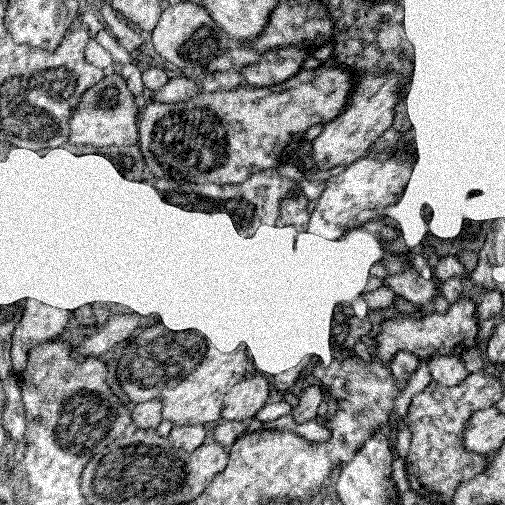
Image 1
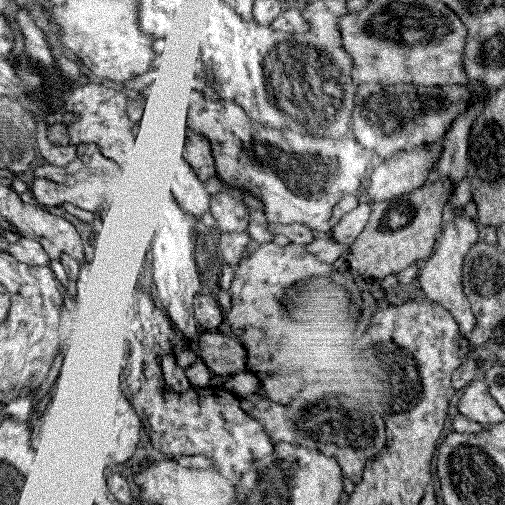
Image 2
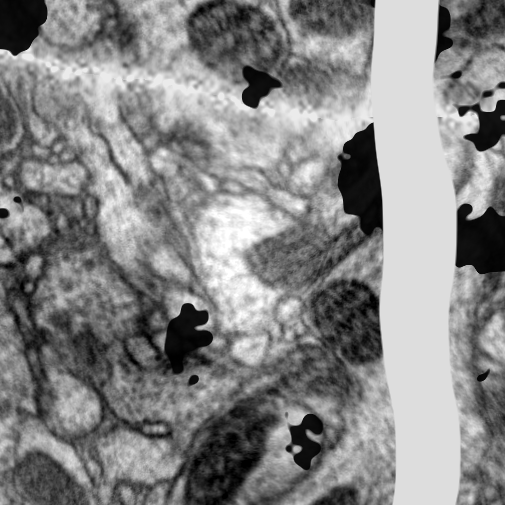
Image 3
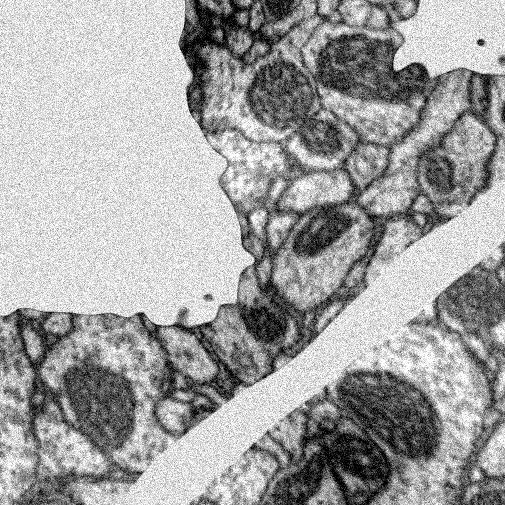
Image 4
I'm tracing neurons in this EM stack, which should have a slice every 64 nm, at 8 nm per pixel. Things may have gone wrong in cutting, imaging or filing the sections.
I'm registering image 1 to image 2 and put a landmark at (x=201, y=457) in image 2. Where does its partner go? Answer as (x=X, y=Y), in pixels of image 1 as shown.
(x=266, y=504)

